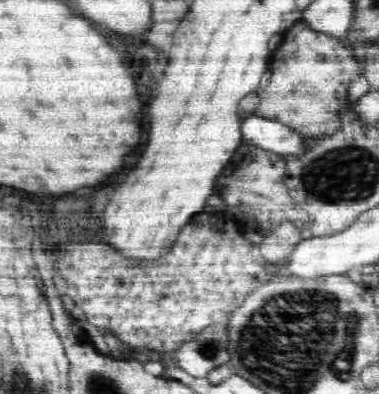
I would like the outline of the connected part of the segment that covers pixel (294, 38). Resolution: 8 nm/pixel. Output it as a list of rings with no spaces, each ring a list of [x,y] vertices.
[[[302,18],[282,33],[282,42],[270,53],[268,69],[257,89],[260,103],[253,116],[278,121],[304,135],[328,136],[338,131],[342,125],[339,112],[342,107],[350,107],[348,85],[360,74],[361,65],[362,62],[356,58],[356,54],[350,48],[344,46],[336,37],[310,29]]]

